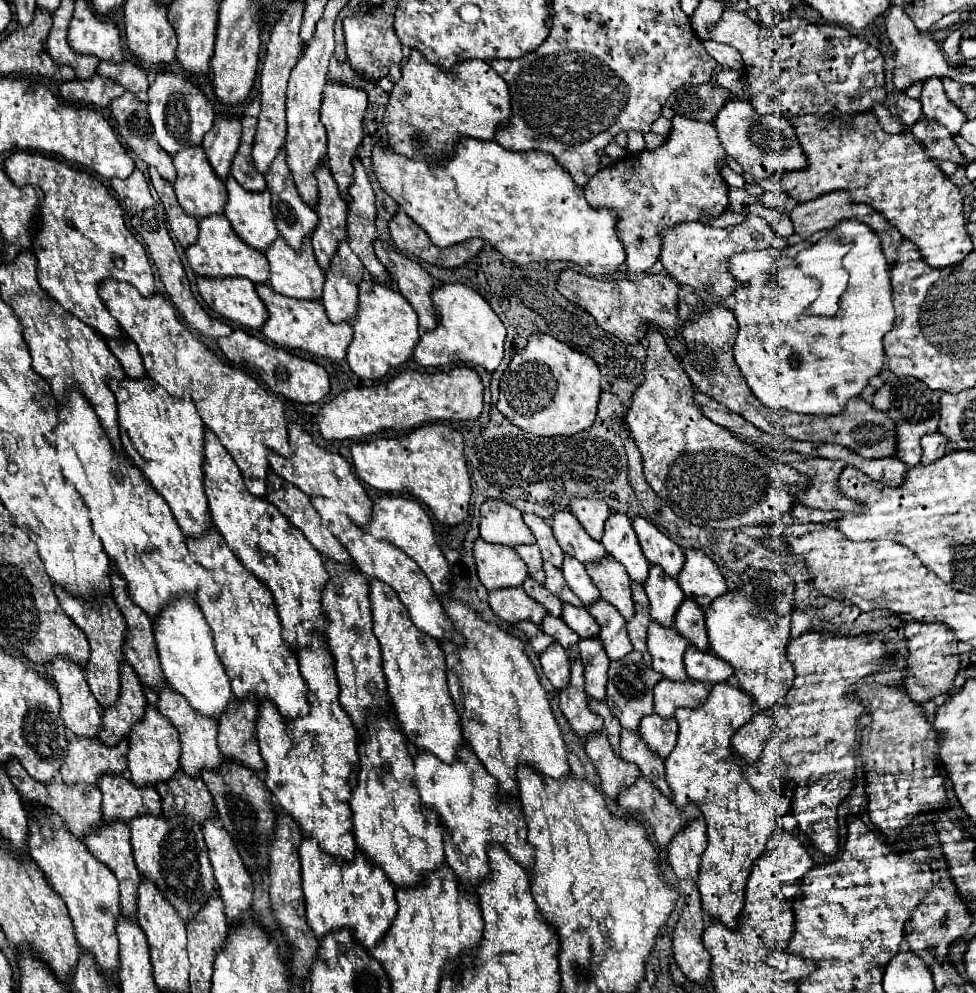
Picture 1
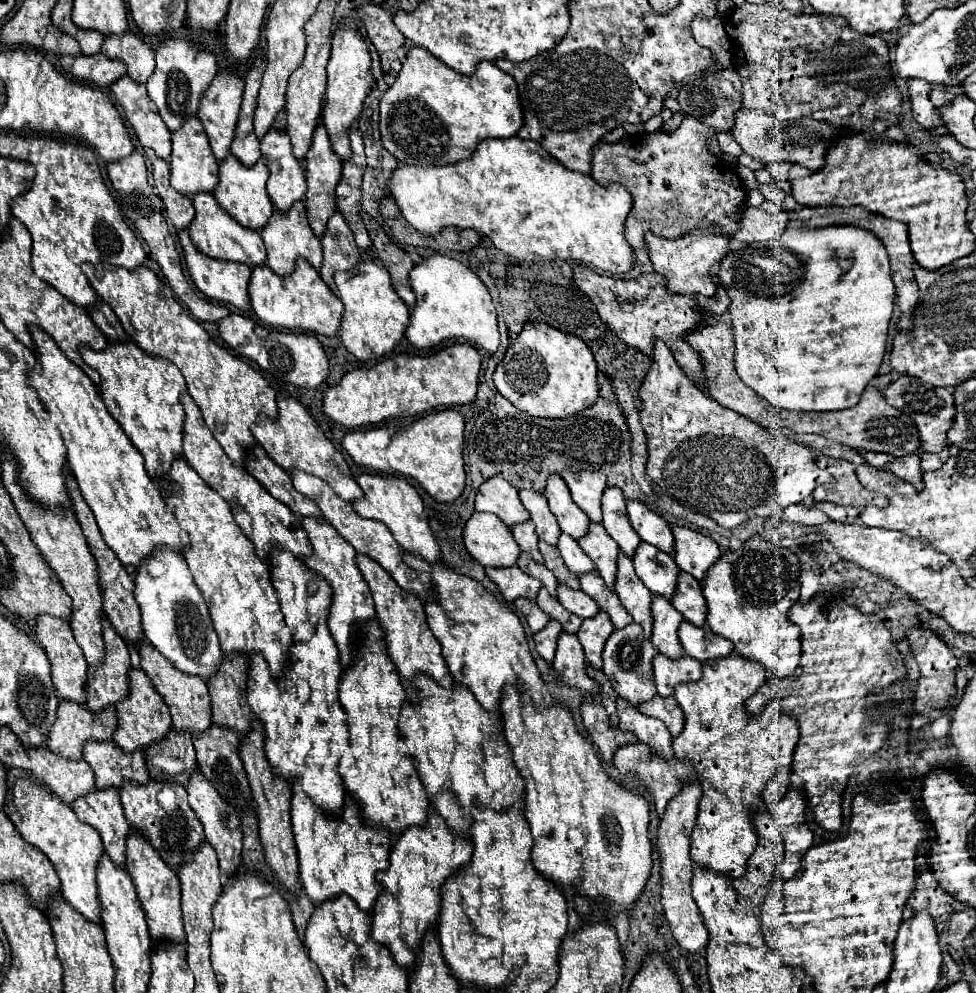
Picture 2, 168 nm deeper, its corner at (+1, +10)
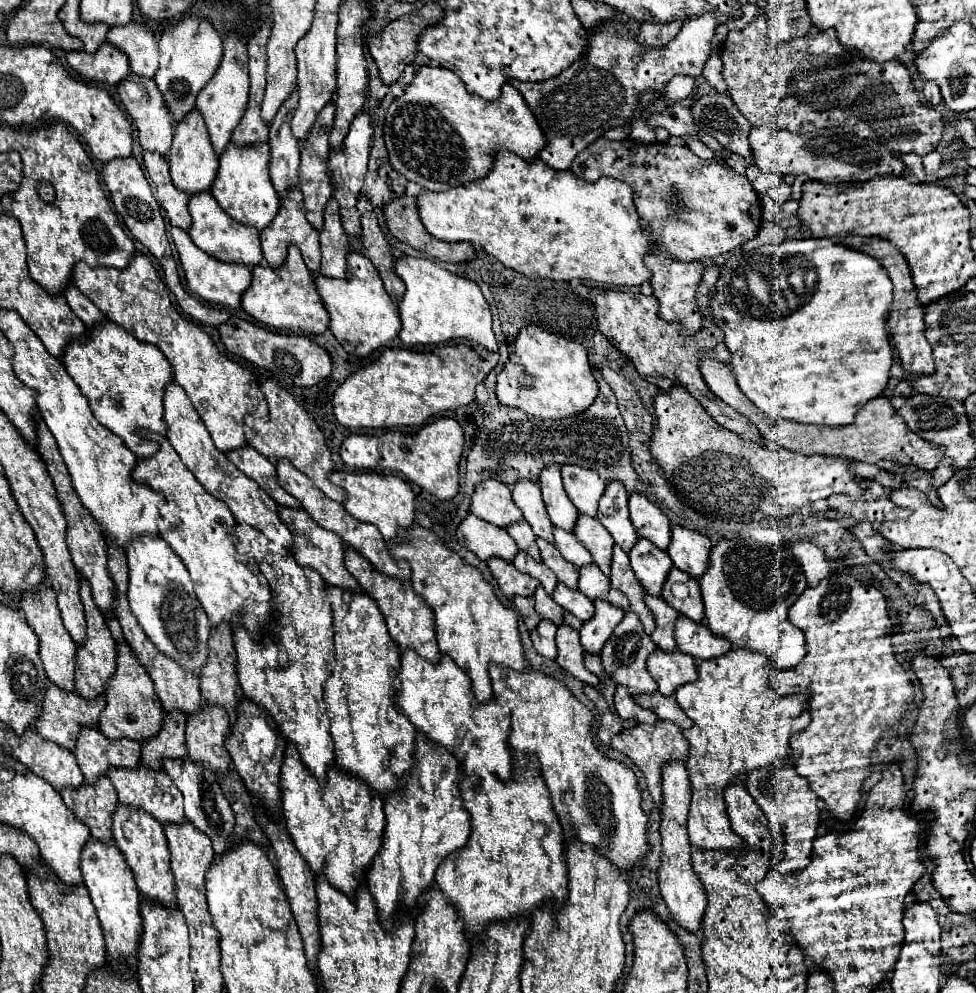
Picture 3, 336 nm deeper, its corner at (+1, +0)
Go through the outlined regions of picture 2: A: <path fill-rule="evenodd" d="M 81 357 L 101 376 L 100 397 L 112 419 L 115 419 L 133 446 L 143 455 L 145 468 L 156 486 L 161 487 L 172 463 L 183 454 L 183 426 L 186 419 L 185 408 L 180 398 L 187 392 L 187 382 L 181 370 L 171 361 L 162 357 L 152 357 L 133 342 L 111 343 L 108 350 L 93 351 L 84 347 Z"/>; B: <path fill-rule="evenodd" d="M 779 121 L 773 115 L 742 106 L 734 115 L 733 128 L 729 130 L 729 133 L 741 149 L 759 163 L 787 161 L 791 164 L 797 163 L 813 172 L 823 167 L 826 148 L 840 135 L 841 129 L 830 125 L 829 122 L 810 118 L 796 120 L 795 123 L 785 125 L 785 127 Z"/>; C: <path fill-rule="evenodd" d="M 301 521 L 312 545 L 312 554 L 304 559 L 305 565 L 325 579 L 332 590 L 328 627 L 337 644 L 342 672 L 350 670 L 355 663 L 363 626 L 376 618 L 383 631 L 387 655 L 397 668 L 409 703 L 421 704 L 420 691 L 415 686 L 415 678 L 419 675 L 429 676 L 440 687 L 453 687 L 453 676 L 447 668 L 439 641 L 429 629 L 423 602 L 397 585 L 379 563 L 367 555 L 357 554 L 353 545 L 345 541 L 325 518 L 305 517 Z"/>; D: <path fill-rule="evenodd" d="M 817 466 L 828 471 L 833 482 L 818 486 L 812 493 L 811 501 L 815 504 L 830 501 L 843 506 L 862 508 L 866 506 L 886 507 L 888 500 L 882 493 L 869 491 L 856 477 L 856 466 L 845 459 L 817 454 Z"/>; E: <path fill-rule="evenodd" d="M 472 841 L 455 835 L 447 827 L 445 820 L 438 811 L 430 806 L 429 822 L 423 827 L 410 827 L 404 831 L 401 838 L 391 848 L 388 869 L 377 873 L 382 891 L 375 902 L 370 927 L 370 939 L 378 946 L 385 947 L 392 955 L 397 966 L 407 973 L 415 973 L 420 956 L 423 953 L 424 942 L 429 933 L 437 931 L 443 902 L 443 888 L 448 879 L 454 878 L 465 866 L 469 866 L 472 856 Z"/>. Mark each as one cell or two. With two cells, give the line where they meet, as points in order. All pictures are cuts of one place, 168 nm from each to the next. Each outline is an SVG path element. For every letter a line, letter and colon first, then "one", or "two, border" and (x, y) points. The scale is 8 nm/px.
A: one
B: one
C: two, border (358, 554), (355, 557), (356, 565), (369, 587), (376, 617)
D: one
E: one

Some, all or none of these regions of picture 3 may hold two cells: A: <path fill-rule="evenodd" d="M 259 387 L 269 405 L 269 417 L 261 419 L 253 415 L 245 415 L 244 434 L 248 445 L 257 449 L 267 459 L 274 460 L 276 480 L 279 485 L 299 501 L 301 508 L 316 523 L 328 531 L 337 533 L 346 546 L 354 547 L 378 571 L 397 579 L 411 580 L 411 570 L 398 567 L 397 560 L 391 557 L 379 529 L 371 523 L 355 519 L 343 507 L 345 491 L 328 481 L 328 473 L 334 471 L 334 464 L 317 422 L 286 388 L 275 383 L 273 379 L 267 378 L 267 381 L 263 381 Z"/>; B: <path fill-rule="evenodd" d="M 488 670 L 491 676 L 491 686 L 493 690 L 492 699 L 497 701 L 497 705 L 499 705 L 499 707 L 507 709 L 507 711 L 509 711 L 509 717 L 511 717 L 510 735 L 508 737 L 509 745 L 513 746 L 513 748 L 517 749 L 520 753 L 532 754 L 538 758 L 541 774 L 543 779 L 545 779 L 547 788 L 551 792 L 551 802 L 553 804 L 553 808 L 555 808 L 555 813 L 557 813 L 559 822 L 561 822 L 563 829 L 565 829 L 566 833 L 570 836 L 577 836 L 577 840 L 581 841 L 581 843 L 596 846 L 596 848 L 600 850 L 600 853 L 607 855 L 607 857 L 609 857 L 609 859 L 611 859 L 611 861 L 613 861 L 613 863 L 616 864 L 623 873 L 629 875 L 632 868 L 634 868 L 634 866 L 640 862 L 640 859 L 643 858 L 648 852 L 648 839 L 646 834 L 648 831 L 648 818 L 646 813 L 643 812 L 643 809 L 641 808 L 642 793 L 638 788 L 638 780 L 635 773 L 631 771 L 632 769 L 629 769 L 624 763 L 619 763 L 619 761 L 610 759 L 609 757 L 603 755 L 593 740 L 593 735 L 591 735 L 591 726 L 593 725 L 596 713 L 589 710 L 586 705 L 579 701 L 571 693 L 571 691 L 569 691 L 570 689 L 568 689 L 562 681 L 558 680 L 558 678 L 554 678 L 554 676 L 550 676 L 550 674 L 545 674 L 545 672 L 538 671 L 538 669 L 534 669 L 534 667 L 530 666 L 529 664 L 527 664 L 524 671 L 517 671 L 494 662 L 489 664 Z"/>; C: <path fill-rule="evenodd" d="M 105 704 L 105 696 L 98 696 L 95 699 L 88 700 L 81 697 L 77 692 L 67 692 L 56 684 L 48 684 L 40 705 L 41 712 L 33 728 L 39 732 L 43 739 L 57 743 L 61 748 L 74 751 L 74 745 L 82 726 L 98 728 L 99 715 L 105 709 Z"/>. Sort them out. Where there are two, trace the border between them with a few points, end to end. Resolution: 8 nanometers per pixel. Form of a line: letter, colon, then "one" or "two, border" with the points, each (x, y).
A: two, border (274, 460), (281, 457), (286, 458), (325, 495), (341, 503)
B: one
C: one

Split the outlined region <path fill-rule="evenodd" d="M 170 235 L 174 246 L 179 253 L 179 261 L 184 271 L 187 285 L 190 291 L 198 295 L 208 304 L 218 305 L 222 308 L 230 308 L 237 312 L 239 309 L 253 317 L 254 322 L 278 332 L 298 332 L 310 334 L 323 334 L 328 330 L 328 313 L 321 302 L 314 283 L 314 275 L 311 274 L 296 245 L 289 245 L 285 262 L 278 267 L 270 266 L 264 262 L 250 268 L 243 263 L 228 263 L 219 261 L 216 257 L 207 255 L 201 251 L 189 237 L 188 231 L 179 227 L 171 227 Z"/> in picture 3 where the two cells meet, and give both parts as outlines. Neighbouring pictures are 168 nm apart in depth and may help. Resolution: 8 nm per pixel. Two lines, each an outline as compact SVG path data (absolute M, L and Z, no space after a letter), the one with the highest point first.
M171 227L170 235L174 246L179 253L179 261L184 271L187 285L190 291L198 295L208 304L218 305L222 308L230 308L237 312L241 305L241 296L251 285L252 268L243 263L228 263L219 261L216 257L207 255L201 251L193 240L189 237L188 231L181 230L179 227Z
M289 245L285 262L278 267L270 266L264 262L252 267L251 285L241 296L240 309L253 317L254 322L278 332L298 332L310 334L323 334L328 330L328 313L321 302L314 283L314 275L311 274L296 245Z

